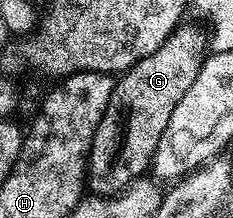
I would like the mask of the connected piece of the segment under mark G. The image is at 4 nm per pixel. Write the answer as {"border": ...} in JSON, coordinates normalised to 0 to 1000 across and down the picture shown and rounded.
{"border":[[[785,96],[670,243],[635,243],[635,261],[567,298],[494,376],[472,491],[541,509],[541,587],[524,601],[524,679],[494,702],[489,752],[382,789],[378,858],[403,872],[391,881],[408,899],[485,904],[648,780],[687,628],[704,628],[704,592],[721,592],[721,550],[738,541],[738,500],[773,482],[773,445],[790,445],[824,372],[841,372],[841,335],[858,335],[888,248],[893,216],[880,193],[867,202],[863,133]]]}

